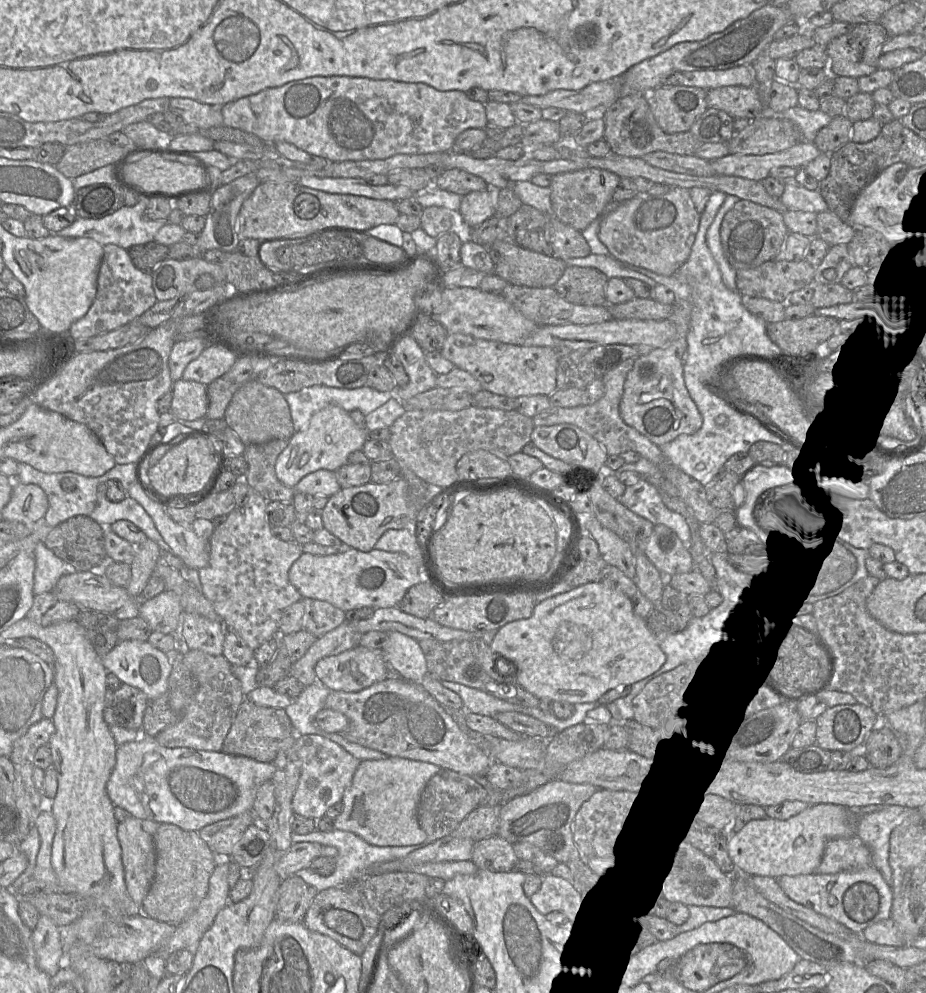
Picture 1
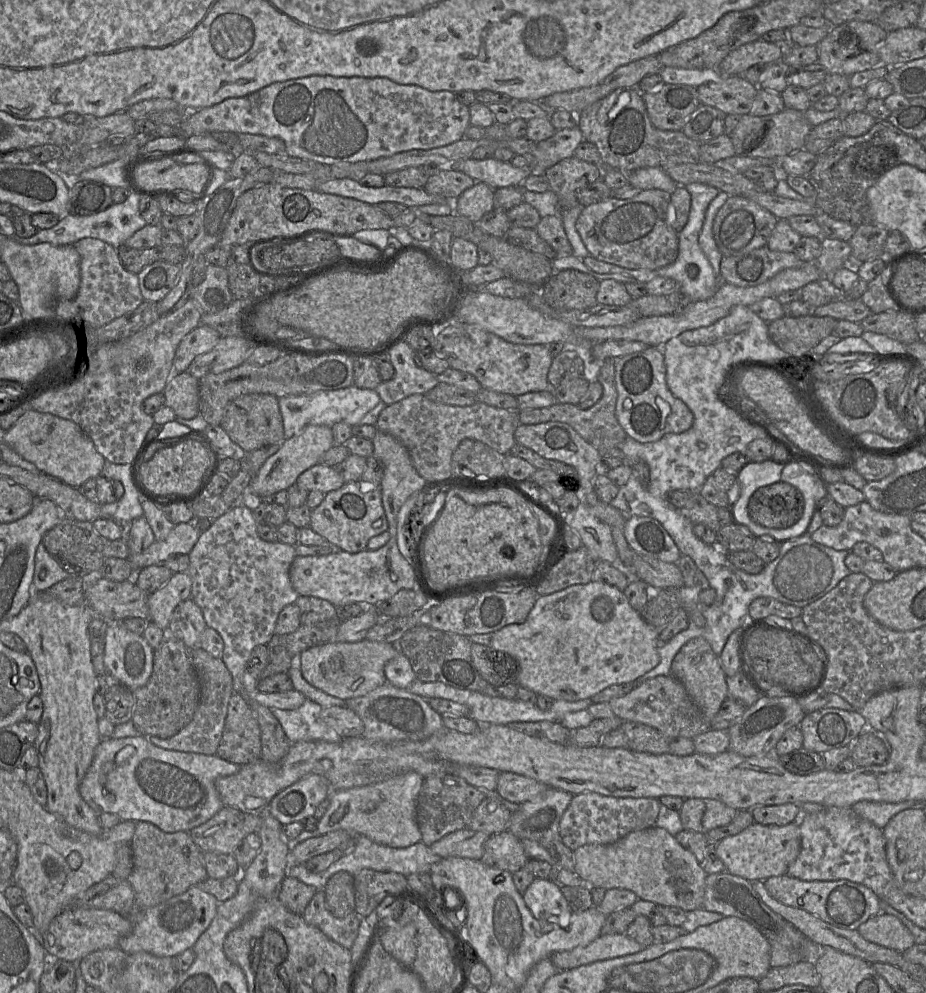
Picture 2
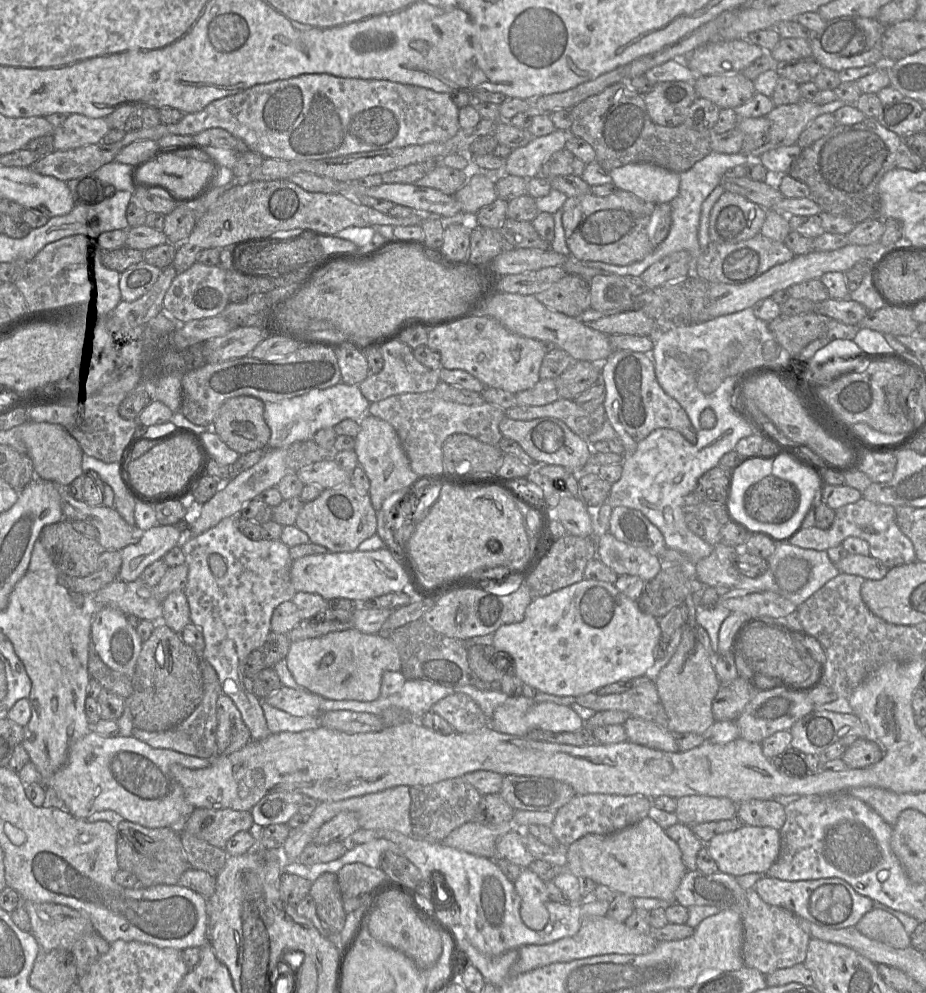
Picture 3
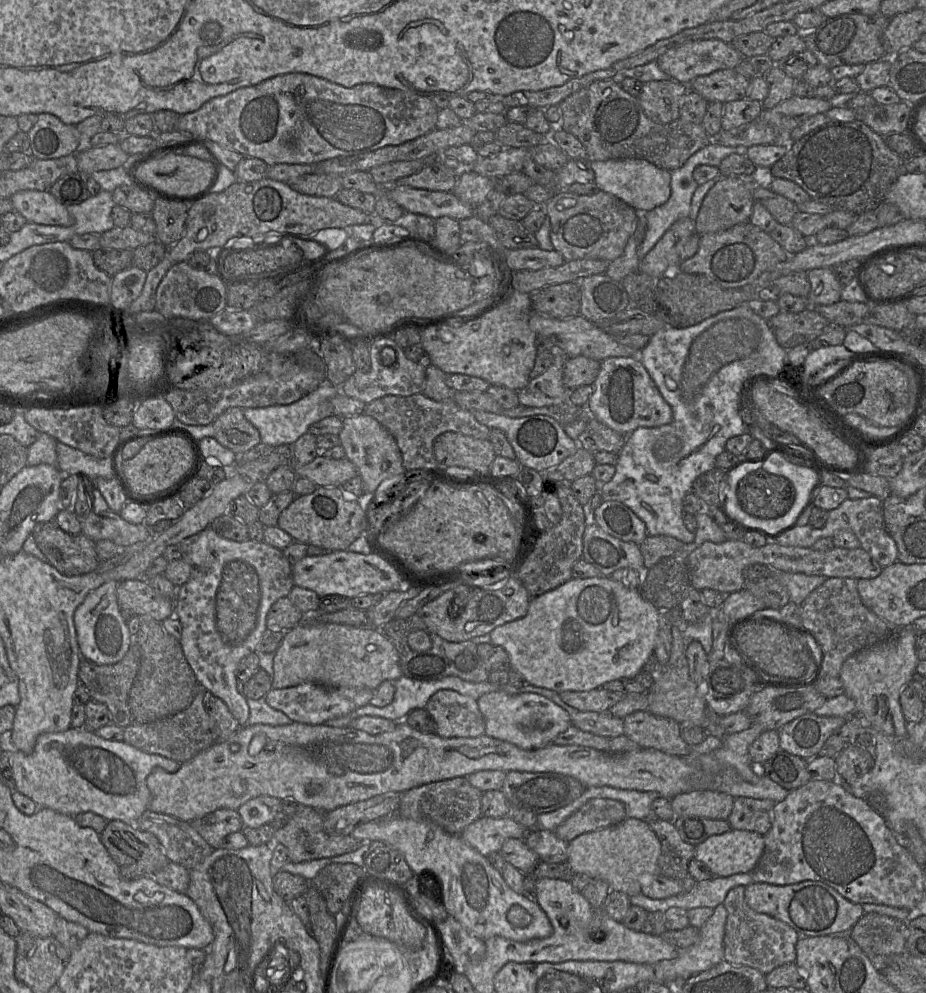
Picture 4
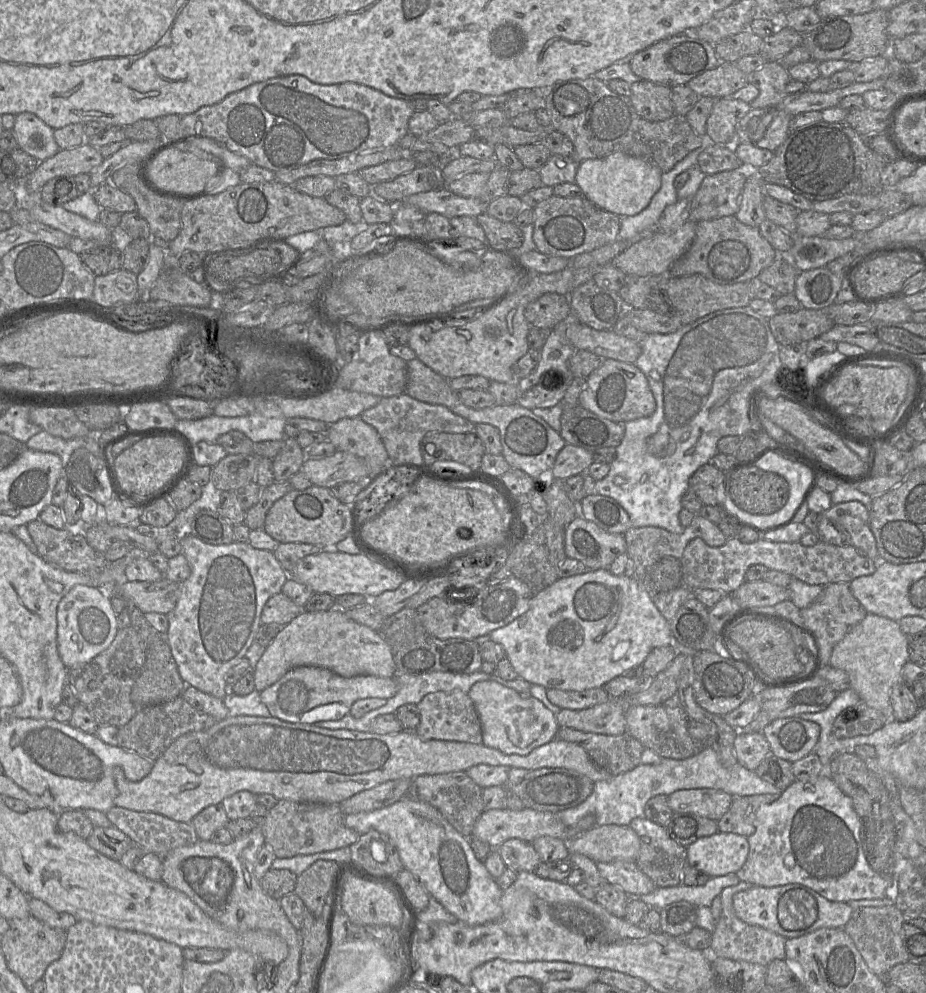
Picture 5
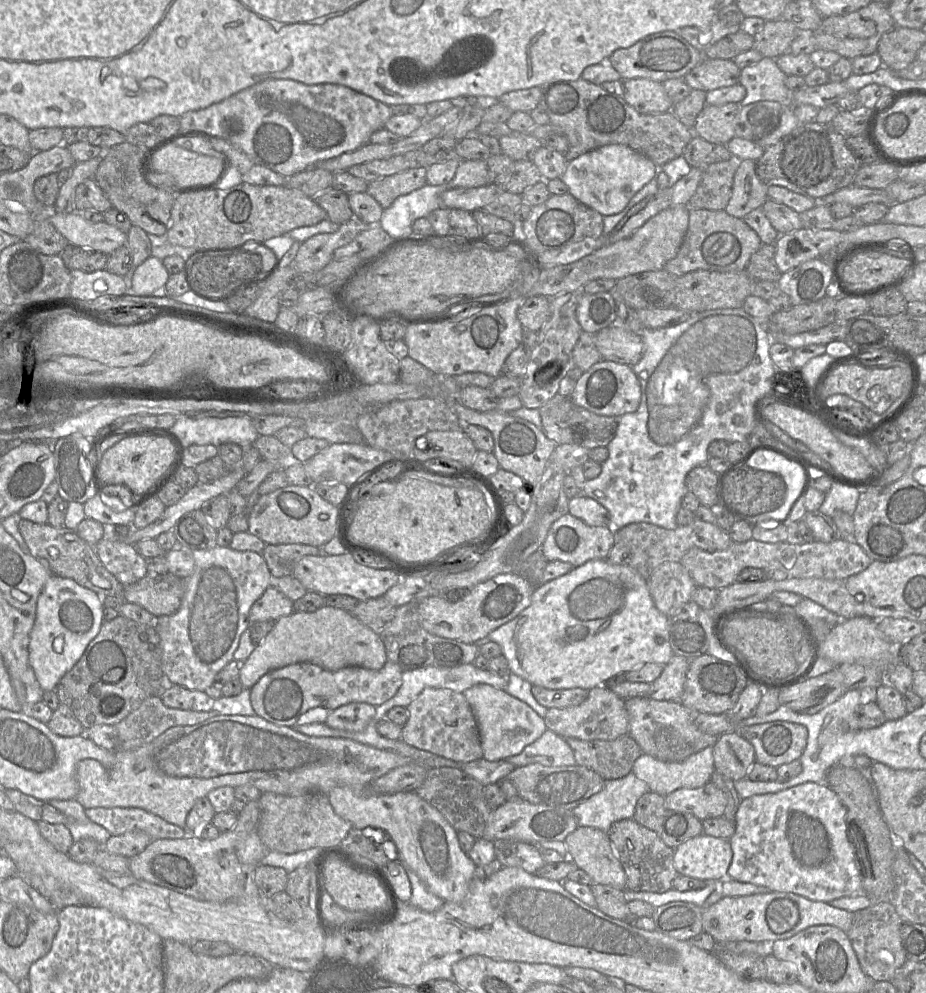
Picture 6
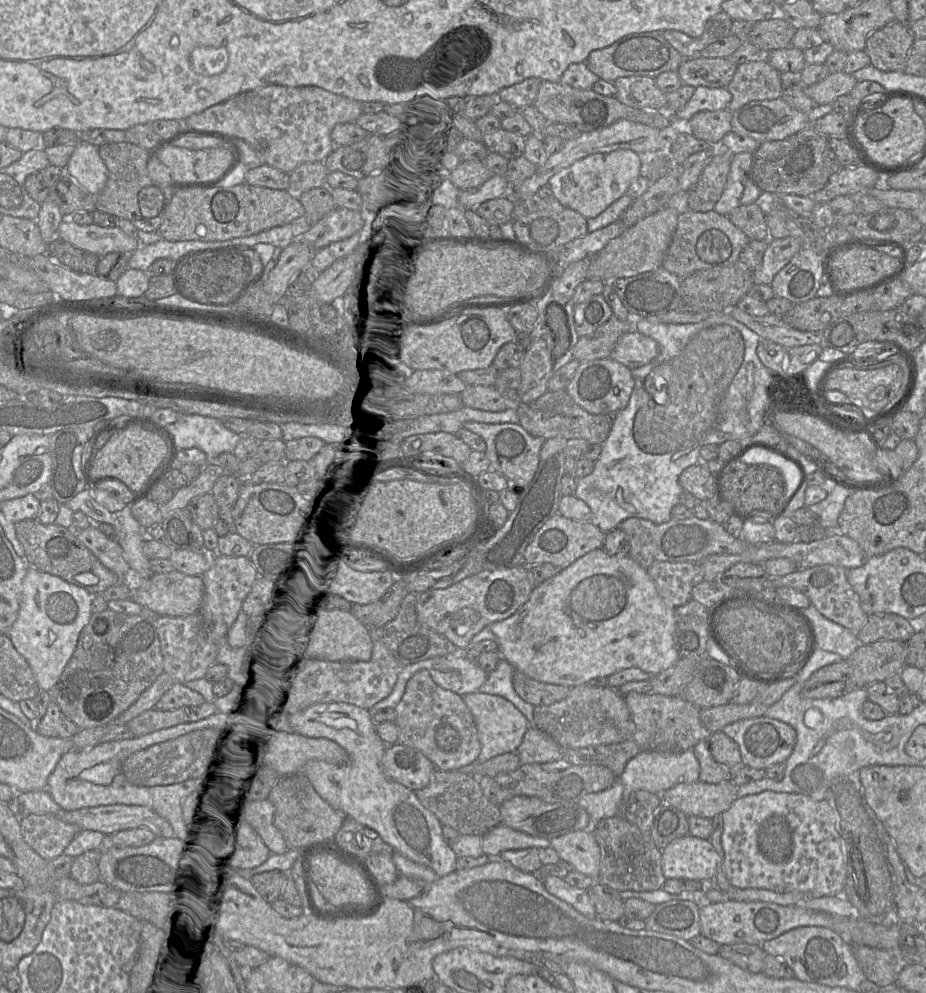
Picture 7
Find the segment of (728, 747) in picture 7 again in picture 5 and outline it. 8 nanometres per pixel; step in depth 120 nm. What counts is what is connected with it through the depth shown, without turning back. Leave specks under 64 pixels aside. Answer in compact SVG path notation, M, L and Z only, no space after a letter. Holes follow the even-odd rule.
M739 731L734 740L734 750L737 763L751 771L755 771L771 753L769 743L761 732Z

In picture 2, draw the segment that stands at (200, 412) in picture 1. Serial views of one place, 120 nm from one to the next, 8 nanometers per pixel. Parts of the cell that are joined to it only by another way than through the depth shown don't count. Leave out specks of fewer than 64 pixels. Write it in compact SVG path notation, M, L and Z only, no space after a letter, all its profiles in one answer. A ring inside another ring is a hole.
M189 372L173 373L162 392L165 396L164 405L170 407L176 417L188 420L200 414L199 379Z

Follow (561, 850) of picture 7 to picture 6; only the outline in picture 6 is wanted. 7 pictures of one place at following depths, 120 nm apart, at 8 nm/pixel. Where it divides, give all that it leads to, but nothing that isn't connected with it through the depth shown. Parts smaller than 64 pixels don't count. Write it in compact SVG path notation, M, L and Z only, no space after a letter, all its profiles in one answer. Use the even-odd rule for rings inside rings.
M578 826L565 839L568 859L585 871L592 883L626 890L626 875L607 833Z

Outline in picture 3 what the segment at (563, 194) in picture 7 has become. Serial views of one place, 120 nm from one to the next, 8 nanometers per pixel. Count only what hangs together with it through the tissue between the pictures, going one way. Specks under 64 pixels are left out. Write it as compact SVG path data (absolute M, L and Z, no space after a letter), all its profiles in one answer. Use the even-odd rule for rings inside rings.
M628 164L612 169L610 175L612 183L617 189L632 192L643 200L654 204L669 203L679 190L679 174L652 164Z

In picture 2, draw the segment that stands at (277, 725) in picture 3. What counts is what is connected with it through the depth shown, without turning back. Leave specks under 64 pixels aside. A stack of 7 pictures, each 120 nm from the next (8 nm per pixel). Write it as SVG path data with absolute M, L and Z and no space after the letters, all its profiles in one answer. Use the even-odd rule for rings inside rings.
M310 699L295 710L270 709L291 744L300 741L339 742L342 739L322 720L323 707Z

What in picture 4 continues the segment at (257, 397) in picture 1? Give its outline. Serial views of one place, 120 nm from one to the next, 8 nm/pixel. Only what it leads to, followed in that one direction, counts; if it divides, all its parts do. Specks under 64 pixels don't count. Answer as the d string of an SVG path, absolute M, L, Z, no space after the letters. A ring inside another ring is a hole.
M242 408L226 410L212 425L214 438L236 455L252 449L261 442L259 431L245 418Z

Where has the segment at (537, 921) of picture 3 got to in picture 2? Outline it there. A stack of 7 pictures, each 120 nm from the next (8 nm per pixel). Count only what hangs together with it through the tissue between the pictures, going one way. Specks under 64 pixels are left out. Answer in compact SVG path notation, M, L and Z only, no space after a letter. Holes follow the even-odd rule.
M535 878L522 896L535 919L559 924L559 929L567 928L573 910L558 882Z

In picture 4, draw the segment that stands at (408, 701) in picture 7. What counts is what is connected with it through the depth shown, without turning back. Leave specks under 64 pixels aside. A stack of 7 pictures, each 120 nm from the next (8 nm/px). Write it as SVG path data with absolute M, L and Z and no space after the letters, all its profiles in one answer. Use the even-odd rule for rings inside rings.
M454 690L433 694L425 709L436 723L435 733L443 738L478 737L485 734L485 720L477 701Z

